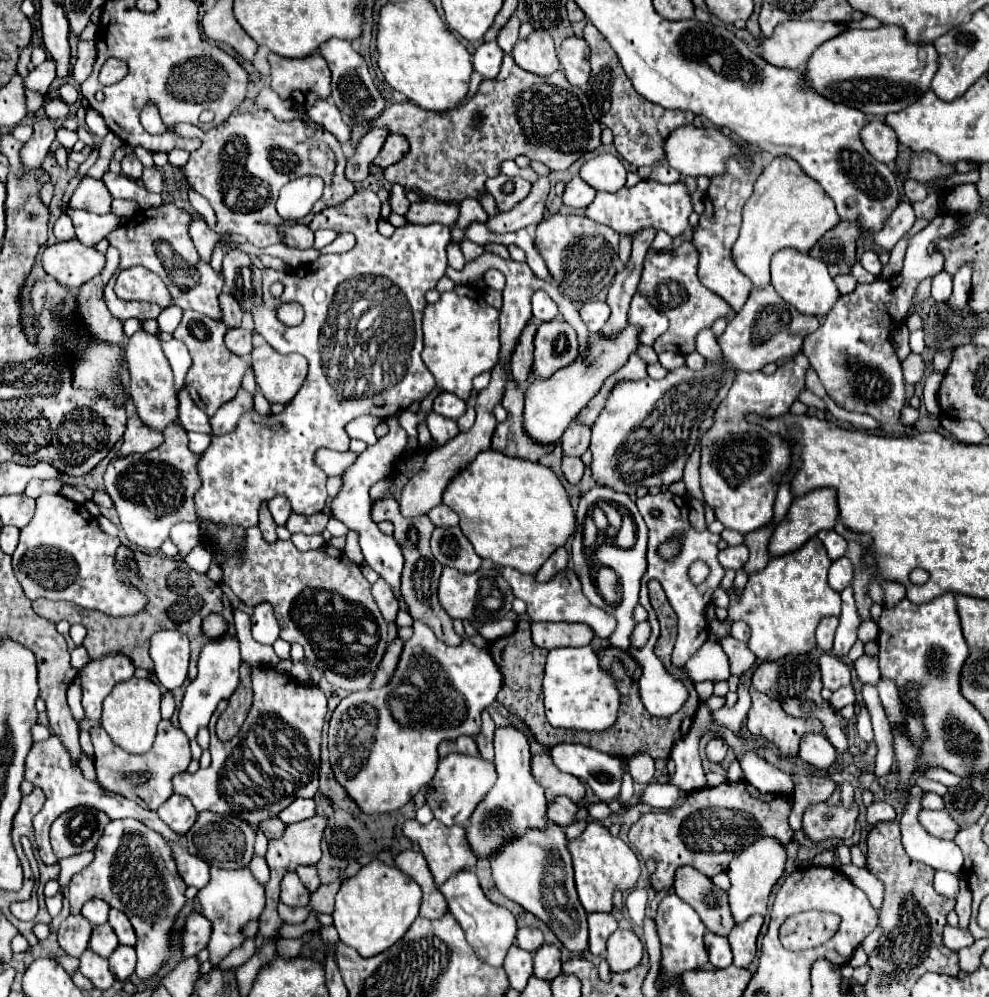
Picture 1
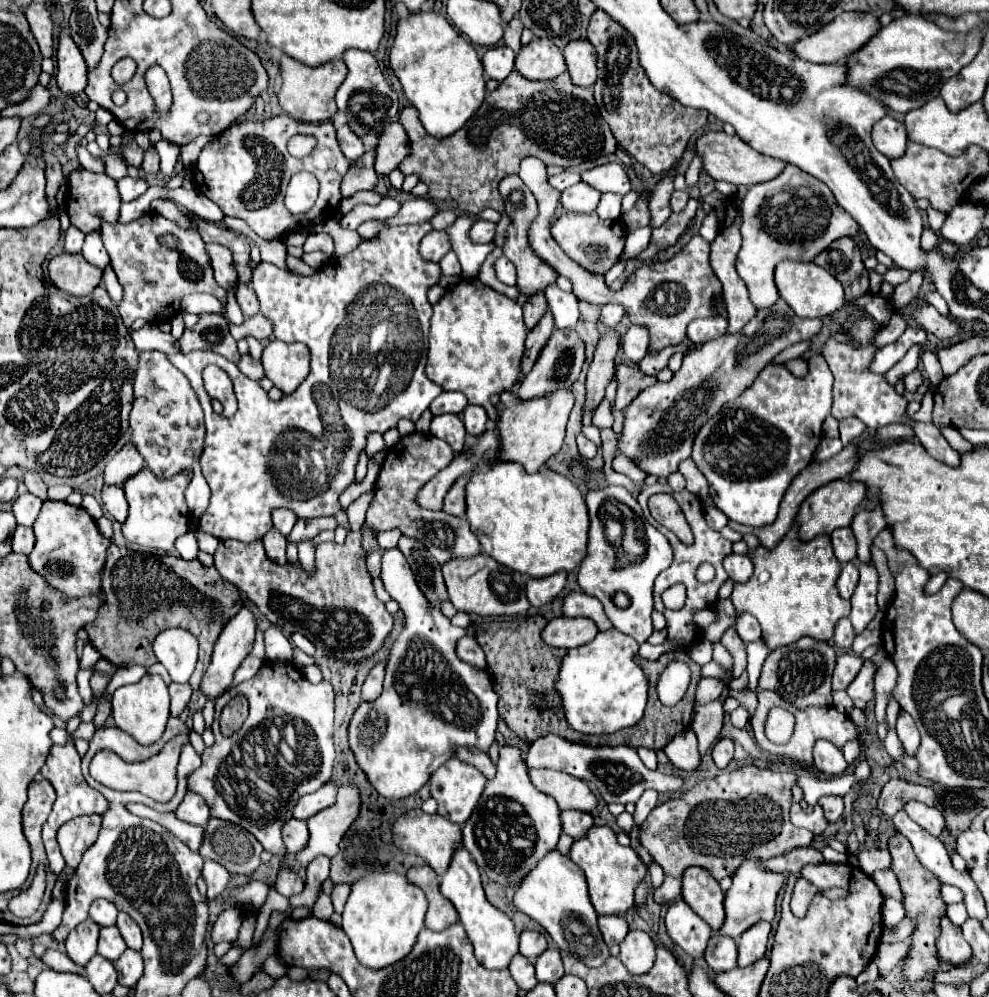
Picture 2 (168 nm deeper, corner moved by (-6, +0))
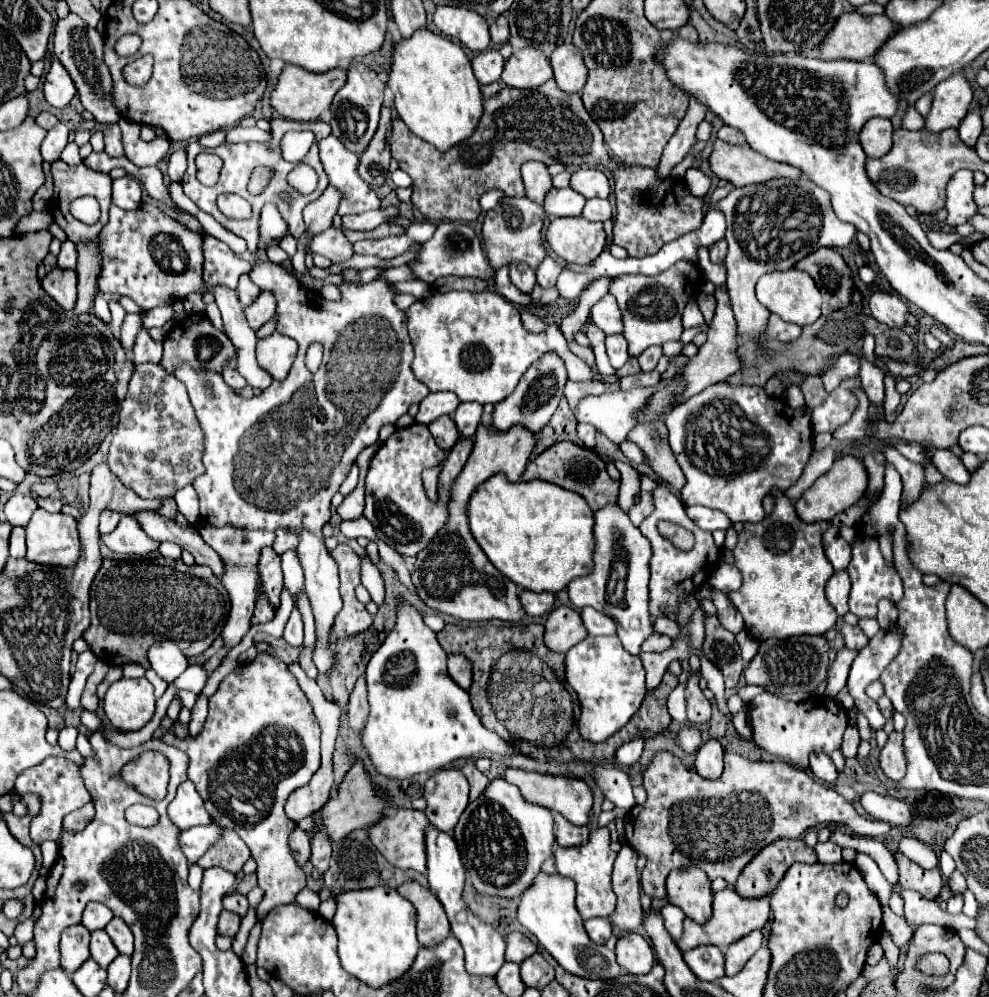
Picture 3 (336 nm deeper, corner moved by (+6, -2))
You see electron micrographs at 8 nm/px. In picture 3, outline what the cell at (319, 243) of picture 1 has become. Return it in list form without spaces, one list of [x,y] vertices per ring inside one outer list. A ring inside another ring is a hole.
[[[334,135],[322,139],[318,147],[320,147],[320,159],[330,179],[330,185],[344,195],[338,209],[340,217],[350,213],[366,213],[380,207],[380,199],[376,191],[370,189],[356,173],[356,167],[358,167],[356,153],[348,151]]]

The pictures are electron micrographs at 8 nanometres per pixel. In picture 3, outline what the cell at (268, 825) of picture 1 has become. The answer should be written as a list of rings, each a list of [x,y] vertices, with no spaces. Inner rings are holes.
[[[296,829],[290,837],[290,847],[294,851],[296,863],[302,867],[304,863],[310,861],[310,835],[302,829]]]

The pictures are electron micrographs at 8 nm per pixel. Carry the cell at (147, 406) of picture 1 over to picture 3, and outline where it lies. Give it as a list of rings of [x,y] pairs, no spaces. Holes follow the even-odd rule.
[[[136,365],[106,457],[108,469],[138,497],[164,499],[174,497],[176,491],[194,483],[204,473],[202,455],[204,433],[196,423],[184,383],[168,375],[160,365]]]

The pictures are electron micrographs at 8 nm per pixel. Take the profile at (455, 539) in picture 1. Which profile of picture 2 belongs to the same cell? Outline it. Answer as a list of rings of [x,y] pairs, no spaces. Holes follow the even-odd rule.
[[[412,433],[402,437],[394,447],[388,449],[388,455],[384,459],[384,465],[380,469],[378,481],[376,481],[376,495],[368,507],[366,521],[362,525],[362,545],[366,553],[372,553],[378,549],[378,533],[386,529],[398,527],[404,535],[416,537],[422,541],[432,557],[438,563],[446,563],[450,559],[470,559],[480,553],[478,537],[470,531],[470,525],[464,517],[454,517],[442,511],[428,511],[414,503],[414,497],[418,489],[434,477],[442,467],[446,467],[454,459],[452,447],[448,447],[442,439],[430,435],[430,433]]]

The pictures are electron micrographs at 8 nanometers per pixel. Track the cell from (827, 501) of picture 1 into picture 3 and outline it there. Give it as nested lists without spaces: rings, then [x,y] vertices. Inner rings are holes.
[[[848,453],[848,455],[838,457],[834,461],[832,469],[828,473],[824,473],[822,477],[818,477],[814,481],[814,485],[804,491],[804,495],[796,503],[796,511],[798,511],[800,519],[806,521],[806,523],[832,521],[834,515],[848,509],[850,505],[854,505],[866,493],[866,489],[868,489],[868,471],[866,471],[864,463],[858,457]]]

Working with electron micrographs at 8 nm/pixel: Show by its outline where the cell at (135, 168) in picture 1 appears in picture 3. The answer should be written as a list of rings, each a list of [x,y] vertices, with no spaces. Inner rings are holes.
[[[114,123],[114,125],[104,127],[102,133],[104,133],[104,151],[110,157],[124,155],[124,147],[122,147],[122,141],[120,141],[120,127]]]

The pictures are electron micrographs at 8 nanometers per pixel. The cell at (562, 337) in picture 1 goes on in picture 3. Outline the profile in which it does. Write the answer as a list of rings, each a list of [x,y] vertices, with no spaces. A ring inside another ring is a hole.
[[[548,353],[540,361],[536,361],[522,377],[512,395],[508,395],[504,401],[494,405],[492,413],[492,427],[496,431],[508,431],[514,425],[522,425],[532,433],[538,433],[554,415],[560,399],[564,397],[564,385],[566,385],[566,367],[562,359]]]

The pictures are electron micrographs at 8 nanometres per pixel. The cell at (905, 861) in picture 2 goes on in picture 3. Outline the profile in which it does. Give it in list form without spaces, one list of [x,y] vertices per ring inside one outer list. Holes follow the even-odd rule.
[[[900,851],[894,855],[898,861],[898,869],[900,869],[900,885],[912,891],[918,891],[922,897],[926,899],[936,899],[944,879],[940,869],[922,869],[918,863],[910,861],[906,855],[902,855]]]

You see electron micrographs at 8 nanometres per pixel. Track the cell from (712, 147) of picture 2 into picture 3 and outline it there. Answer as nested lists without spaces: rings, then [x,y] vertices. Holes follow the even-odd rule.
[[[720,139],[714,143],[710,165],[720,179],[734,183],[734,187],[758,185],[778,177],[788,177],[788,179],[802,177],[802,171],[798,167],[790,167],[788,163],[776,163],[772,159],[766,159],[764,155],[752,151],[748,145],[738,147],[724,143]]]

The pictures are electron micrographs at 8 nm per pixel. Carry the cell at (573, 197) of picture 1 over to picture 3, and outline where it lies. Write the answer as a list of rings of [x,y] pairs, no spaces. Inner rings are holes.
[[[550,189],[544,199],[544,209],[550,217],[578,217],[582,215],[586,199],[574,189]]]

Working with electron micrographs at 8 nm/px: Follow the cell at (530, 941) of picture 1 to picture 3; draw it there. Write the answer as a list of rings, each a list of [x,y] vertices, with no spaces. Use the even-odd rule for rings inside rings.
[[[510,933],[506,937],[506,961],[522,963],[536,953],[536,945],[522,933]]]

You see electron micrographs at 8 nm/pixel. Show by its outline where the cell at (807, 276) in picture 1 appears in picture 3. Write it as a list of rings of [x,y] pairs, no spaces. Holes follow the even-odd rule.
[[[788,269],[788,271],[774,271],[774,273],[766,273],[760,277],[758,285],[756,285],[756,299],[770,311],[776,313],[780,319],[788,321],[788,323],[796,323],[800,327],[804,325],[812,325],[818,317],[820,317],[820,291],[814,283],[814,279],[798,269]]]

